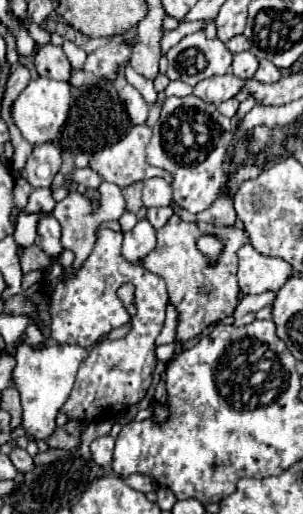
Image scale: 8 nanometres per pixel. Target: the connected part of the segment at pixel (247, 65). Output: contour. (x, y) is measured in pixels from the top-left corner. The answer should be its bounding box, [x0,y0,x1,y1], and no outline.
[232,51,258,79]

